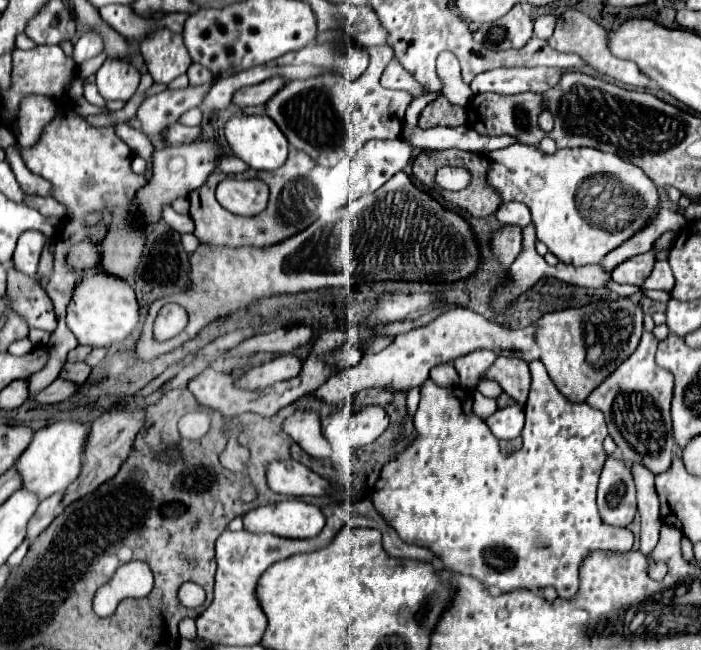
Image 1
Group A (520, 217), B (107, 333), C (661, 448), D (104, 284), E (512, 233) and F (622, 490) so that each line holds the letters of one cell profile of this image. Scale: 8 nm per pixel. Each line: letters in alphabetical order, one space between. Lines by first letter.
A
B D
C
E
F

